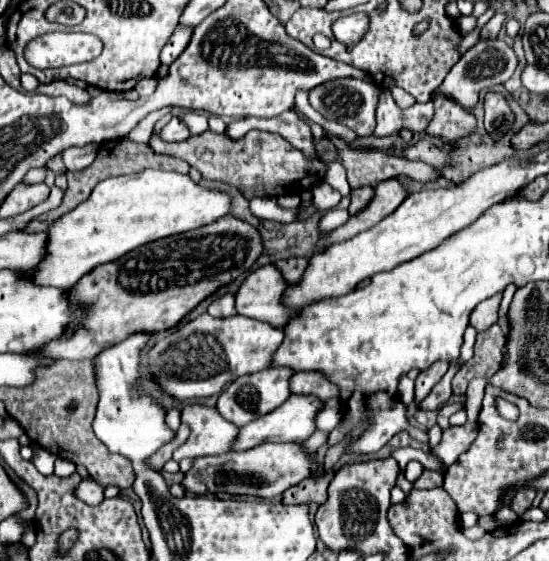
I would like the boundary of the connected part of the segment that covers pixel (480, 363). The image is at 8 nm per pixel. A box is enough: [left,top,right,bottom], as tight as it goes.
[452,324,504,396]

